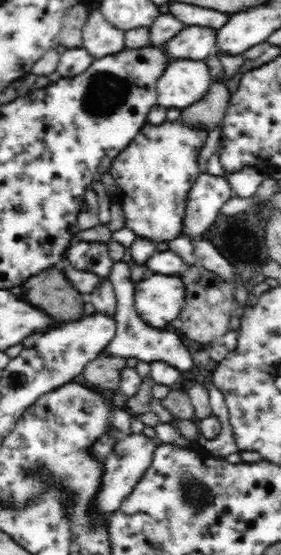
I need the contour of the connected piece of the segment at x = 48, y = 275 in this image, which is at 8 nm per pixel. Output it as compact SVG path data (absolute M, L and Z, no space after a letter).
M62 265L45 268L45 271L29 276L20 287L24 300L63 323L79 318L83 314L83 306L87 304L86 297L69 282Z

